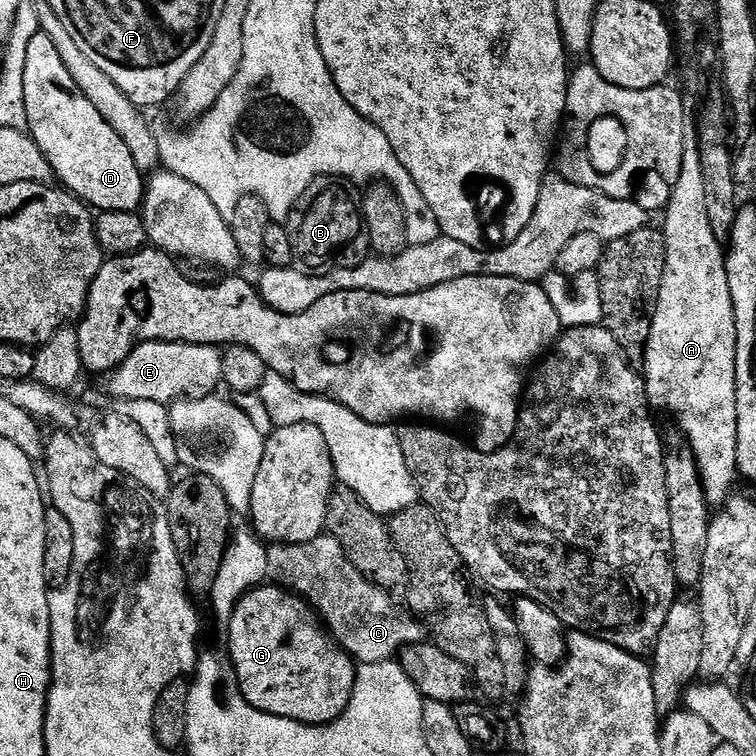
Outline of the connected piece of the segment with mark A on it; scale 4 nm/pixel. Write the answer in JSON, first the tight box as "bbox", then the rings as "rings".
{"bbox":[642,130,738,506],"rings":[[[692,130],[685,131],[684,134],[684,150],[682,154],[682,174],[678,178],[678,182],[672,185],[672,197],[668,203],[668,207],[662,213],[662,231],[664,241],[666,242],[666,266],[664,267],[664,277],[662,278],[662,286],[658,294],[658,302],[656,303],[656,313],[652,319],[650,326],[650,338],[648,344],[644,348],[642,357],[642,379],[644,381],[644,390],[648,394],[648,403],[653,409],[665,408],[670,415],[676,416],[676,424],[680,427],[683,439],[691,448],[696,465],[700,471],[700,477],[704,483],[704,495],[708,498],[709,505],[723,506],[728,503],[733,495],[736,480],[738,481],[738,433],[737,433],[737,407],[735,405],[735,322],[734,322],[734,305],[730,298],[730,283],[727,282],[726,262],[725,262],[725,245],[714,234],[713,227],[710,226],[710,217],[706,214],[705,203],[705,179],[702,178],[702,166],[700,165],[700,157],[702,155],[699,146],[699,138],[697,133]]]}

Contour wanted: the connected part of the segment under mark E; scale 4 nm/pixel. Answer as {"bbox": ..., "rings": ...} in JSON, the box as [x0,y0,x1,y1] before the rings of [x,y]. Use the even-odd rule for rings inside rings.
{"bbox":[104,340,224,406],"rings":[[[147,340],[145,344],[140,344],[135,348],[129,356],[124,359],[112,372],[107,373],[104,388],[116,400],[141,400],[142,403],[148,404],[164,404],[163,406],[171,406],[177,400],[201,400],[204,396],[213,395],[217,391],[216,387],[222,384],[222,360],[224,353],[219,347],[210,344],[179,344],[178,342],[170,342],[169,340]]]}

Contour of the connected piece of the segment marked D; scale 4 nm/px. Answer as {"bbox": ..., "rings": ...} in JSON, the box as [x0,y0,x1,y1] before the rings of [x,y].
{"bbox":[26,32,146,212],"rings":[[[45,32],[34,34],[26,50],[26,118],[32,141],[46,154],[52,175],[67,191],[101,212],[134,212],[144,203],[146,176],[134,166],[118,130],[98,114],[94,102],[78,90],[54,42]]]}

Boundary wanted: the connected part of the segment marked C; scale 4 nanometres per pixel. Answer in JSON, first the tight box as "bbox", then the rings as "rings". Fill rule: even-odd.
{"bbox":[267,534,426,665],"rings":[[[330,534],[304,543],[271,543],[267,557],[268,580],[307,600],[329,635],[359,665],[393,659],[408,646],[425,639],[426,630],[419,619],[407,609],[398,609],[385,589],[366,579]]]}

